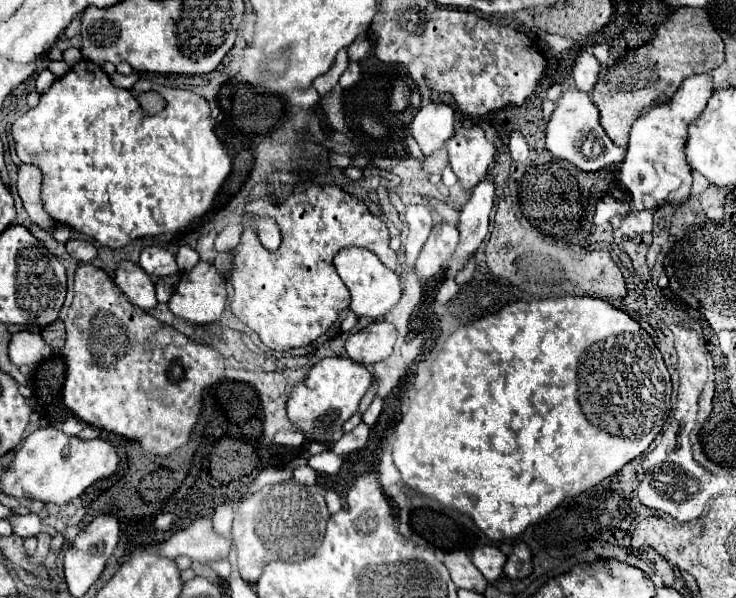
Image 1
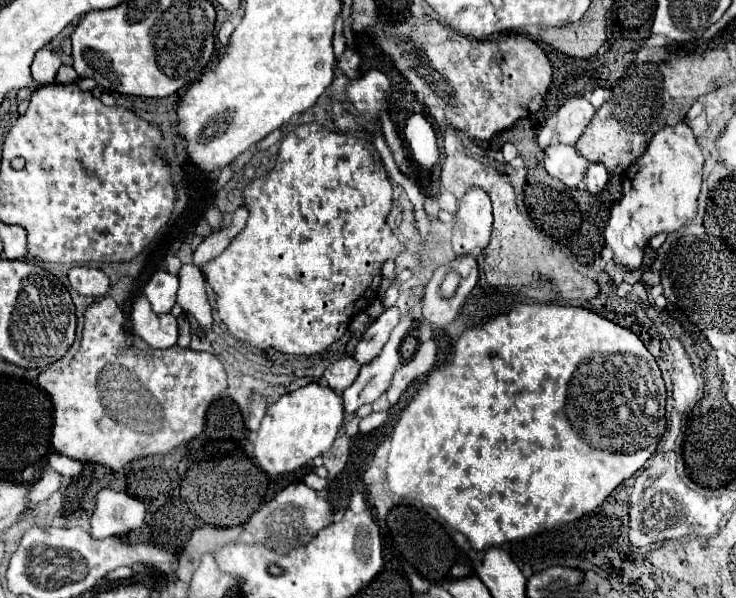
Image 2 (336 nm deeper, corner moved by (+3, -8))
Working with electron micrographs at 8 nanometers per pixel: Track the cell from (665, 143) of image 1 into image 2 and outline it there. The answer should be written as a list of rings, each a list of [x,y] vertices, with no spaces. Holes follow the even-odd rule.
[[[686,122],[666,126],[654,134],[644,156],[626,170],[622,178],[622,200],[614,204],[604,232],[618,266],[636,272],[642,266],[644,246],[654,234],[674,232],[696,216],[702,164],[704,156]]]

